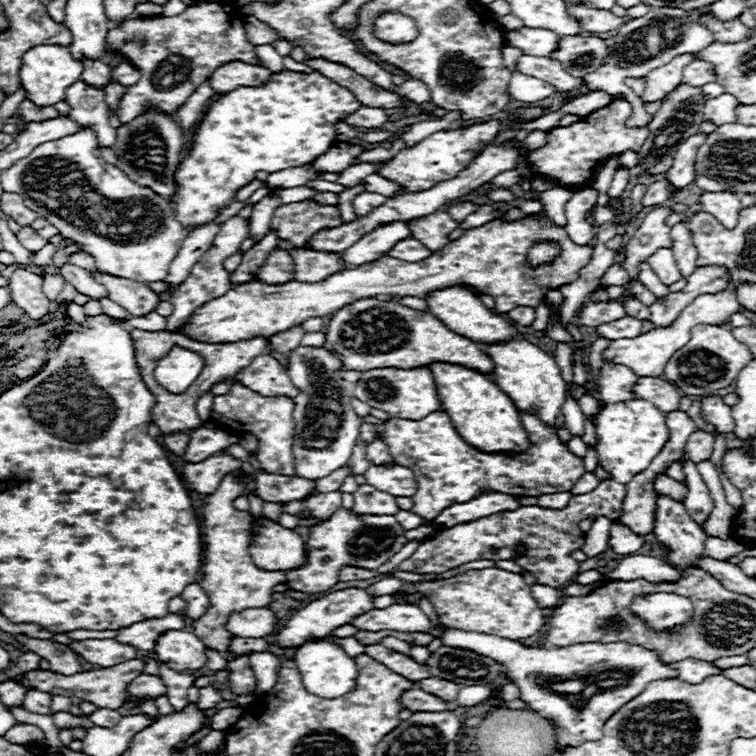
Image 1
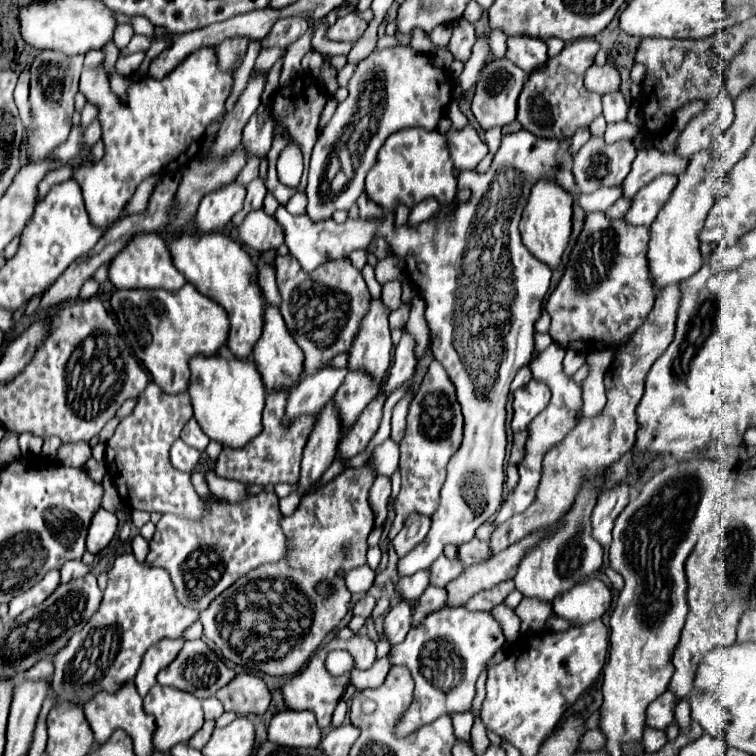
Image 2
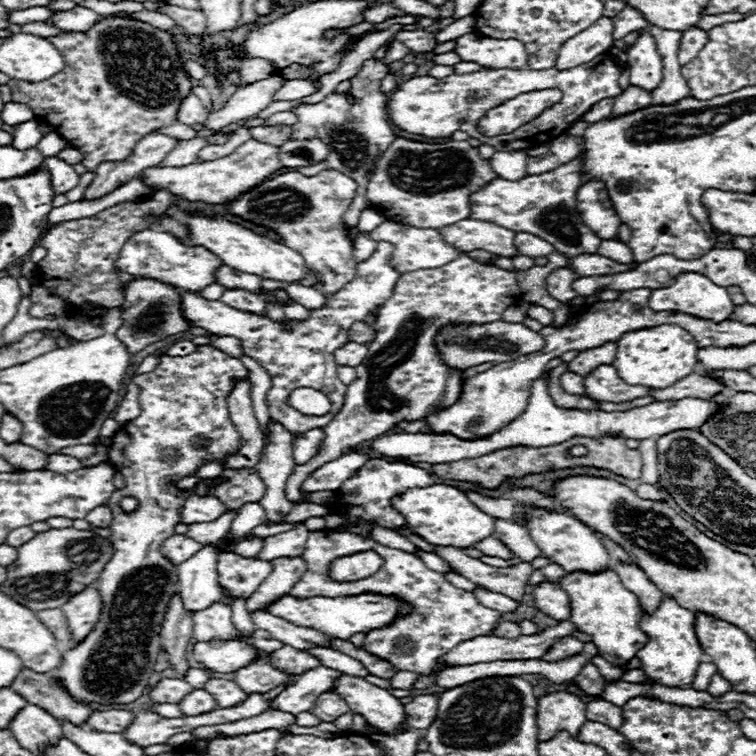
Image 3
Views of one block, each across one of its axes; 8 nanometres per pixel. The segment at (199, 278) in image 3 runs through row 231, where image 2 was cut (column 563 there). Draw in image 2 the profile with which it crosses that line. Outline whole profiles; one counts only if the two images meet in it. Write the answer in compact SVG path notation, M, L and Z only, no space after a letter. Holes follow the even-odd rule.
M520 130L520 132L514 132L514 134L504 136L504 138L502 138L502 144L500 144L500 148L498 148L498 152L496 152L496 156L494 156L492 166L490 166L488 172L484 172L484 174L478 174L478 172L474 172L474 170L464 170L464 172L460 172L460 176L458 176L458 188L470 188L470 192L472 192L470 200L468 200L466 204L460 204L454 212L452 212L452 206L454 206L454 204L442 208L442 212L440 212L438 218L428 220L428 222L422 222L422 224L416 226L416 228L408 228L408 226L394 228L394 214L392 214L392 212L386 214L384 220L362 220L362 218L350 220L350 218L348 218L348 220L342 222L342 224L338 224L338 222L334 222L334 220L312 222L312 220L308 218L308 214L292 216L292 214L286 212L284 206L280 206L278 212L276 212L276 216L274 216L274 218L280 222L280 226L284 228L286 246L288 246L290 254L296 256L296 260L300 262L300 266L302 266L306 272L312 272L314 268L318 268L320 264L326 264L328 260L348 258L350 252L360 250L360 248L366 248L366 246L376 238L376 234L378 234L378 236L384 236L384 238L390 242L394 254L398 254L400 258L410 258L410 264L406 266L406 274L408 274L408 278L410 278L420 290L424 290L424 300L426 300L426 322L428 322L428 326L430 326L430 330L432 330L432 340L434 340L432 350L434 350L434 358L446 368L450 380L452 380L454 386L456 386L458 402L460 402L462 414L464 414L464 440L462 440L460 450L458 450L458 452L452 456L452 460L448 462L448 476L446 476L446 482L444 482L444 486L442 486L440 506L438 506L438 510L432 514L432 526L430 526L426 538L424 538L416 548L412 548L404 558L398 560L396 570L398 570L398 576L402 576L402 578L404 578L404 576L412 576L412 574L420 570L426 570L426 568L442 554L442 548L444 548L446 544L460 546L460 544L472 540L472 538L474 538L474 532L476 532L484 522L492 520L494 514L496 514L496 510L502 506L502 500L504 500L504 448L506 448L506 432L504 432L506 408L504 408L504 406L506 406L508 388L510 388L510 382L512 382L514 374L516 374L522 366L528 366L528 362L532 360L532 352L534 352L534 334L536 334L534 324L536 324L536 320L538 320L540 314L542 314L542 300L544 300L544 296L546 296L546 292L548 292L550 276L552 276L550 268L548 268L546 264L540 264L540 260L536 260L532 254L528 254L528 248L524 248L524 242L522 242L520 232L518 232L518 222L520 222L522 208L524 208L524 204L526 204L526 194L530 192L532 184L534 184L538 178L550 178L550 180L554 180L554 172L556 172L556 168L560 166L560 160L568 154L568 146L570 146L570 140L566 140L566 142L546 140L546 138L538 138L538 136L530 134L528 130Z

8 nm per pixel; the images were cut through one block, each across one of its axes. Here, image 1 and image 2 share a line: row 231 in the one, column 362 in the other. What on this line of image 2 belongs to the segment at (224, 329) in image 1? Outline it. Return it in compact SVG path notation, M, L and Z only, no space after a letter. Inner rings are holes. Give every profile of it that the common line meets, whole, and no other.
M368 466L346 468L332 482L304 496L296 512L282 518L282 530L288 540L288 556L280 560L280 564L264 564L254 568L248 572L248 576L236 580L232 588L216 596L216 600L212 600L204 612L200 612L204 636L220 648L226 660L270 676L294 676L306 666L322 640L342 622L348 612L350 592L344 584L344 578L338 576L338 570L346 572L366 562L366 538L374 526L374 516L368 504L368 490L374 478L376 474ZM320 582L330 586L330 594L318 594L316 586Z

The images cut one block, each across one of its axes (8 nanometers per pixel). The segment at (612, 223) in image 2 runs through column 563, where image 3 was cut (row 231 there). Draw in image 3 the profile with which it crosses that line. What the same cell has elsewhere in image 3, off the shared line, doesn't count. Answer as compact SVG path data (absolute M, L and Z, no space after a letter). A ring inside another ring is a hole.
M324 170L316 176L304 176L300 172L286 172L262 182L238 200L230 202L228 212L250 220L254 224L272 228L280 234L286 246L292 246L304 258L308 270L316 272L318 282L312 286L322 294L336 294L356 276L356 260L352 258L352 240L342 220L352 198L356 194L356 182L338 170Z

